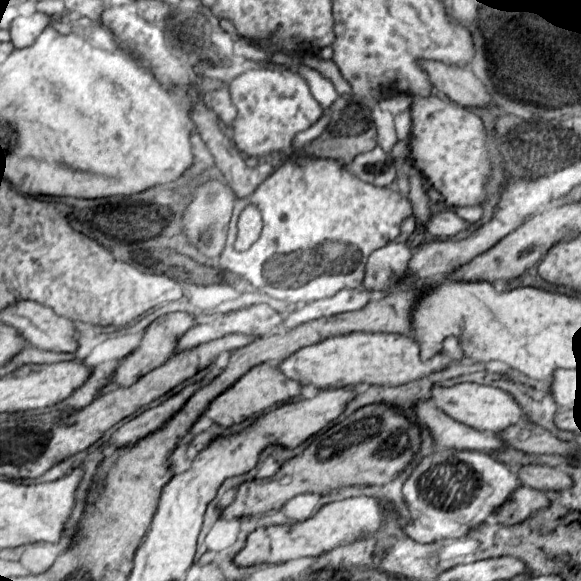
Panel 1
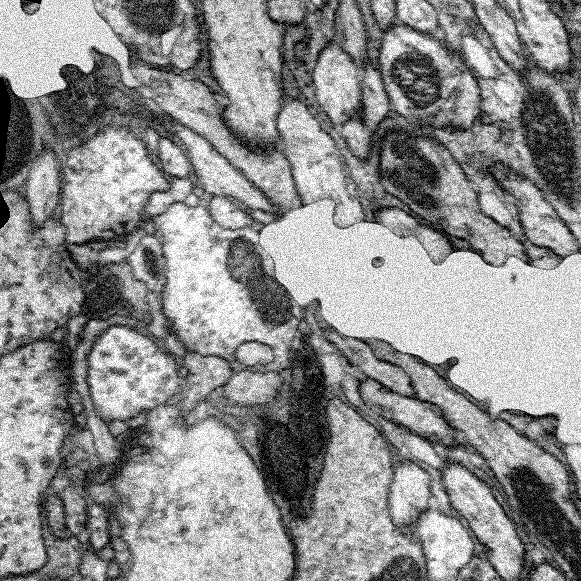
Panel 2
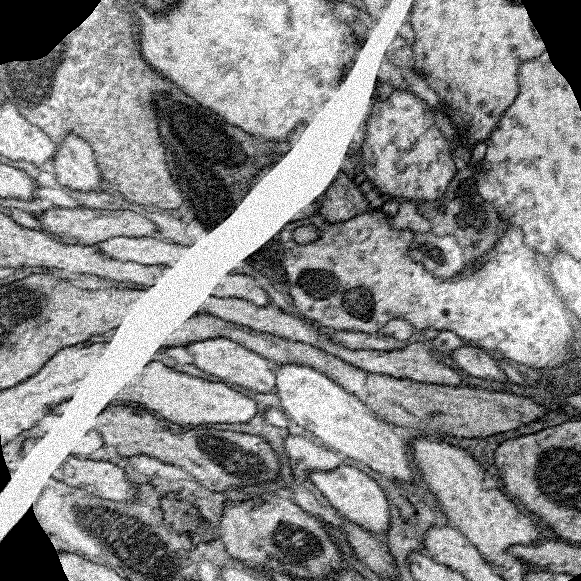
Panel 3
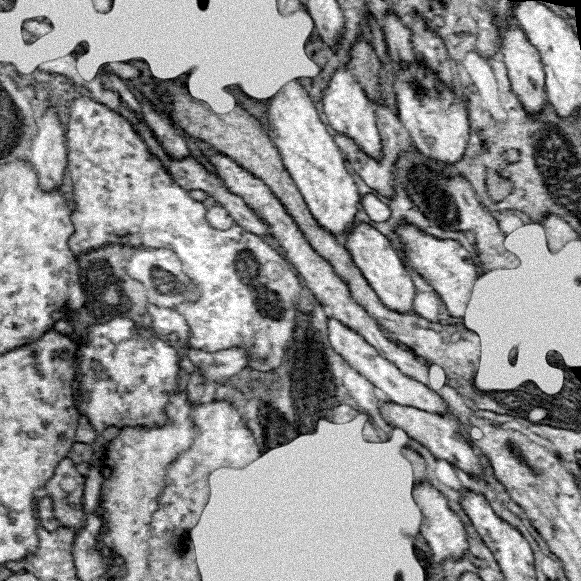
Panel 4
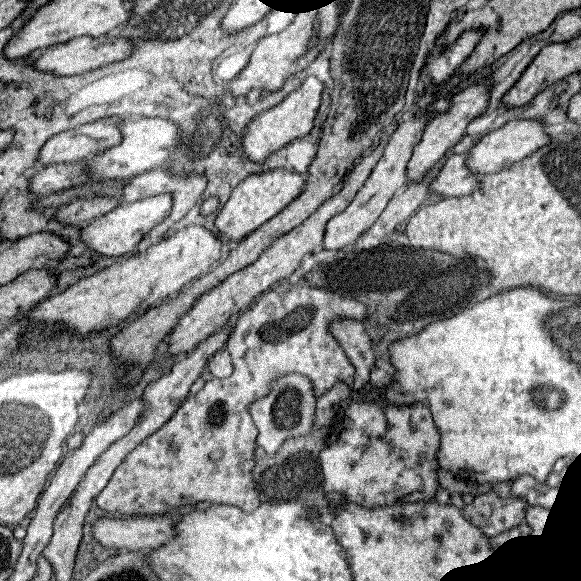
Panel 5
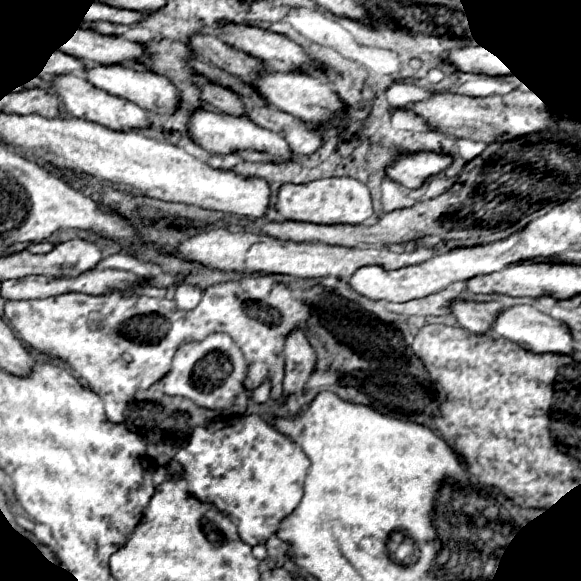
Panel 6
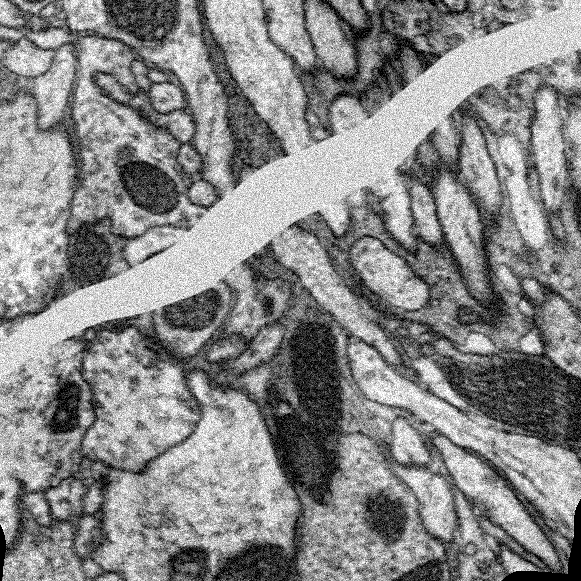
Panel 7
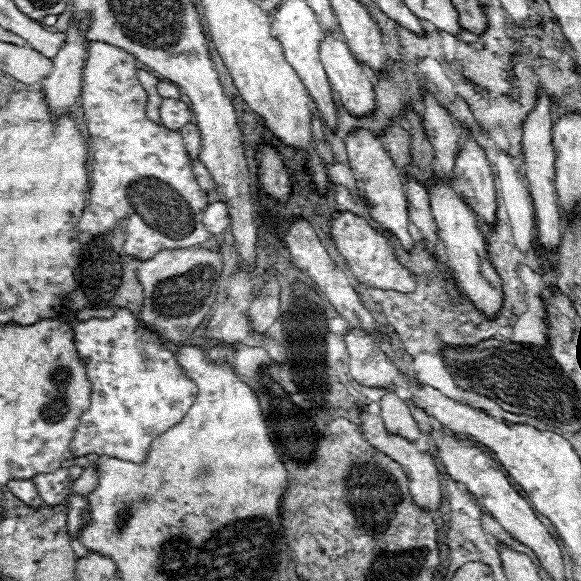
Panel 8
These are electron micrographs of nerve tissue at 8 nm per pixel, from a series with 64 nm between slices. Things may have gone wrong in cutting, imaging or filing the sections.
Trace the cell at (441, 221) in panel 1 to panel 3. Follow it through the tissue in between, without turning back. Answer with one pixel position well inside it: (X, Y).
(471, 359)

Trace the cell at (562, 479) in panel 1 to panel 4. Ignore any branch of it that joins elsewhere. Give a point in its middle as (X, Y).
(398, 38)

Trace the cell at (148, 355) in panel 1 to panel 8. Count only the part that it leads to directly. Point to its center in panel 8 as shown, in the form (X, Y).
(486, 481)

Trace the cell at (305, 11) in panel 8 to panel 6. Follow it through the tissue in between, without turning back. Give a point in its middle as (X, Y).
(83, 100)

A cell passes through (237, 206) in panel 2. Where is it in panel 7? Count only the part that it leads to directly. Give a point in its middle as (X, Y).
(200, 193)

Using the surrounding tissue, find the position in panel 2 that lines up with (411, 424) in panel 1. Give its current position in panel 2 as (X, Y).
(373, 130)

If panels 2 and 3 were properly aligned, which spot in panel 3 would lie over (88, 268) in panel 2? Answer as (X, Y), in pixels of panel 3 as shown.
(489, 219)

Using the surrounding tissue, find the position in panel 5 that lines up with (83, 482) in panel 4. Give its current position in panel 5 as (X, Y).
(485, 496)

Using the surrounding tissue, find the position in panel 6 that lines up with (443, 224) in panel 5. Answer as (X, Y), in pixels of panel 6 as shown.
(446, 349)

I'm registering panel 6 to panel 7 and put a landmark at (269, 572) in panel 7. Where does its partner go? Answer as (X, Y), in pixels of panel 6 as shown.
(454, 492)

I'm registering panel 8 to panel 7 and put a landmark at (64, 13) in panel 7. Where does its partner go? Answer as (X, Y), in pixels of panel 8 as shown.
(68, 21)

